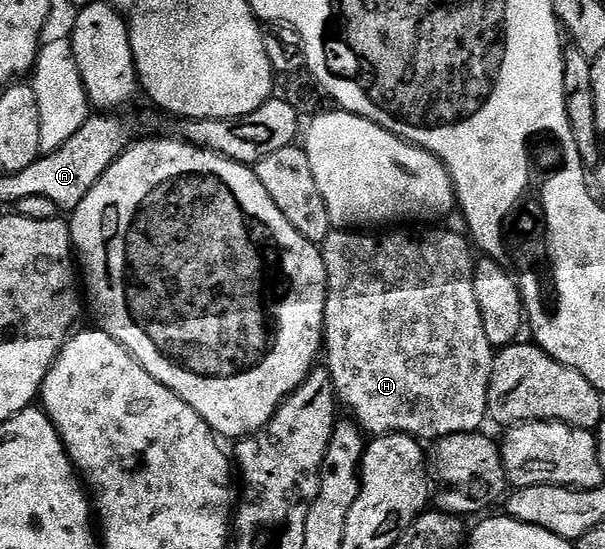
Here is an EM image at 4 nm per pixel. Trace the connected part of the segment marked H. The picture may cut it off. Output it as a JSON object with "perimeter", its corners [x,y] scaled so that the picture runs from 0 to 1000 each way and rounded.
{"perimeter":[[[550,419],[527,446],[537,486],[536,668],[542,670],[544,685],[550,690],[550,709],[557,714],[562,741],[569,749],[572,743],[585,758],[582,763],[588,778],[612,796],[646,794],[663,787],[669,794],[688,794],[698,805],[721,805],[731,794],[790,785],[797,778],[793,772],[803,770],[808,754],[808,698],[818,638],[805,623],[805,608],[798,608],[798,579],[792,550],[785,550],[785,466],[775,461],[777,439],[755,423],[689,423],[681,430],[676,423],[663,421],[669,419],[643,419],[638,430],[623,430],[630,426],[605,426],[597,419]]]}

